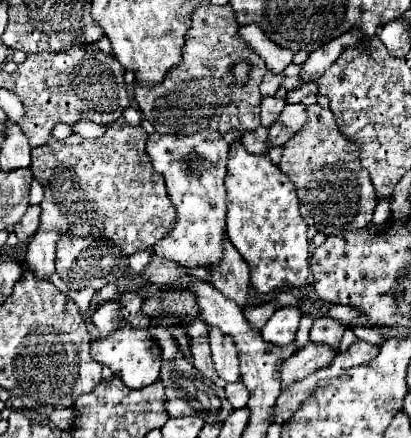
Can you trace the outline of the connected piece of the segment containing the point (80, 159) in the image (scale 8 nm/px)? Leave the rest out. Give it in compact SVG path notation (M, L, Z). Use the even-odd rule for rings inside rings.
M120 116L108 126L102 138L84 140L82 136L72 134L64 140L50 138L44 146L32 148L30 168L34 172L34 178L44 188L44 200L40 204L40 228L28 244L28 264L36 278L48 278L54 272L56 242L62 234L86 236L86 232L90 232L92 236L96 236L100 232L112 232L112 242L122 248L122 254L130 256L138 250L152 248L158 240L162 240L162 236L166 236L166 232L170 232L170 228L174 228L174 204L170 204L164 180L158 176L158 172L154 172L150 164L150 156L144 150L146 140L148 134L142 126L130 126L124 116Z

